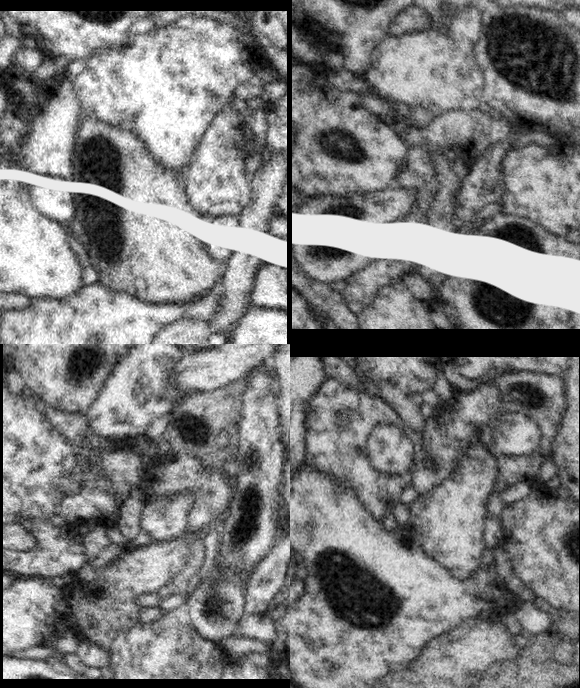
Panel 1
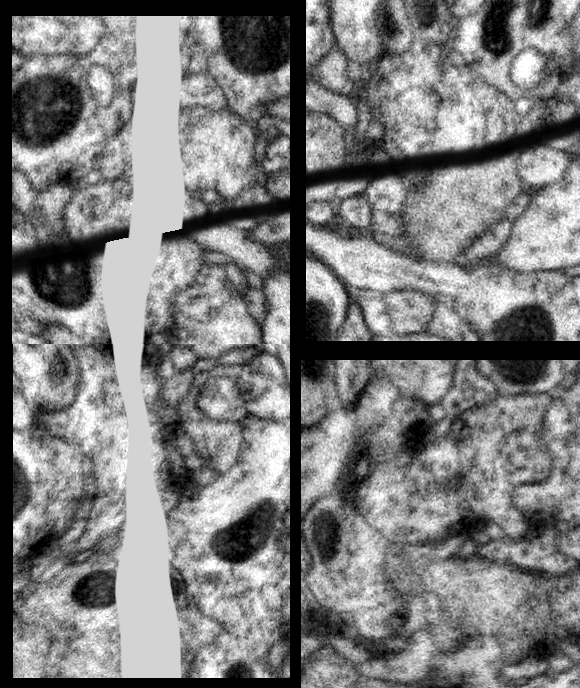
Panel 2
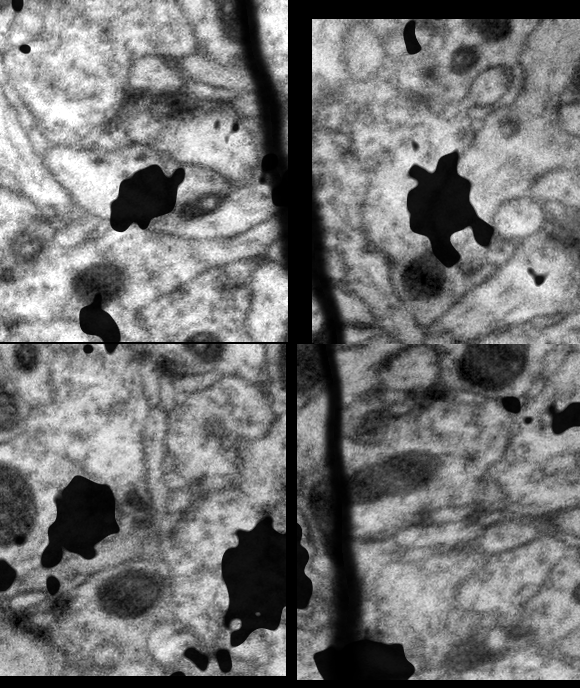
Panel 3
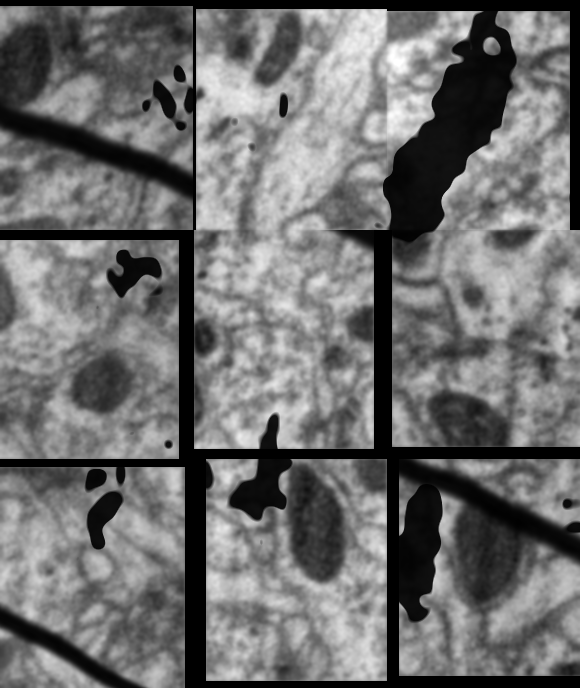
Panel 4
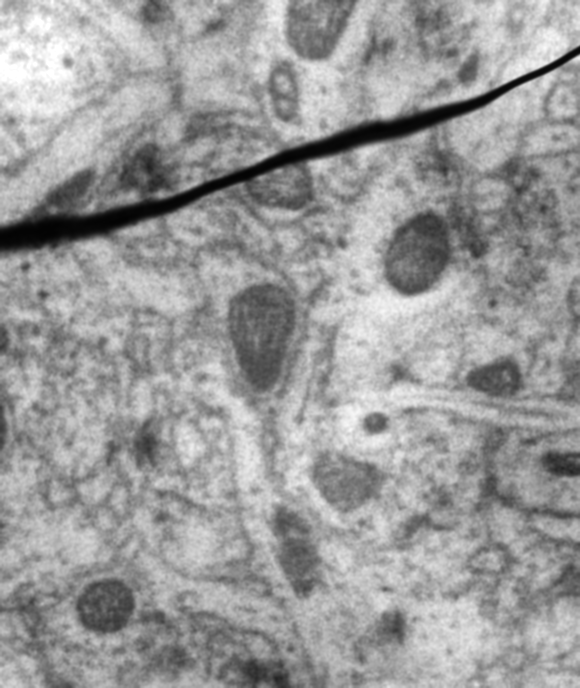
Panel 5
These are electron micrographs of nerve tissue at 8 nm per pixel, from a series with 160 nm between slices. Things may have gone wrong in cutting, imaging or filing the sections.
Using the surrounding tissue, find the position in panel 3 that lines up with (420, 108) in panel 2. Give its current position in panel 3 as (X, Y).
(383, 112)

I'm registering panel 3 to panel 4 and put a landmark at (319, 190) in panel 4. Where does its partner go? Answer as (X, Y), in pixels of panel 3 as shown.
(521, 186)

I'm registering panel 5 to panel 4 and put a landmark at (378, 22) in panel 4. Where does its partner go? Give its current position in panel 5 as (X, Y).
(576, 13)

